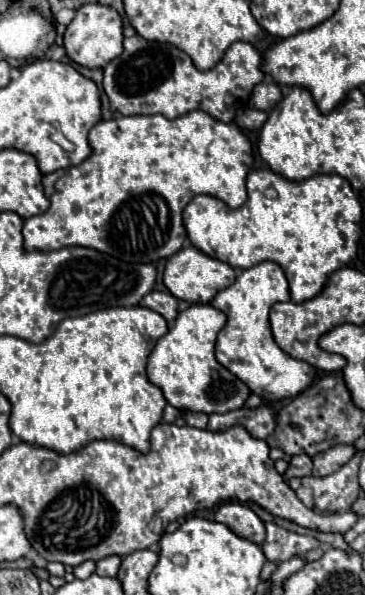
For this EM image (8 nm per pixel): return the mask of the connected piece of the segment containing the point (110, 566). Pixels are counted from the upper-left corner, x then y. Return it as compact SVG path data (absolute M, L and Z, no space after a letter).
M110 555L110 557L104 557L96 563L96 573L102 577L116 577L120 565L122 565L122 557Z

